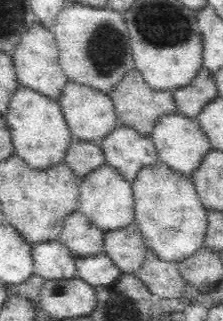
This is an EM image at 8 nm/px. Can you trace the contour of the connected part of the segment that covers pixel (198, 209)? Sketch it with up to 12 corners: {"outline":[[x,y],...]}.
{"outline":[[158,159],[130,184],[133,225],[157,257],[203,245],[207,210]]}

